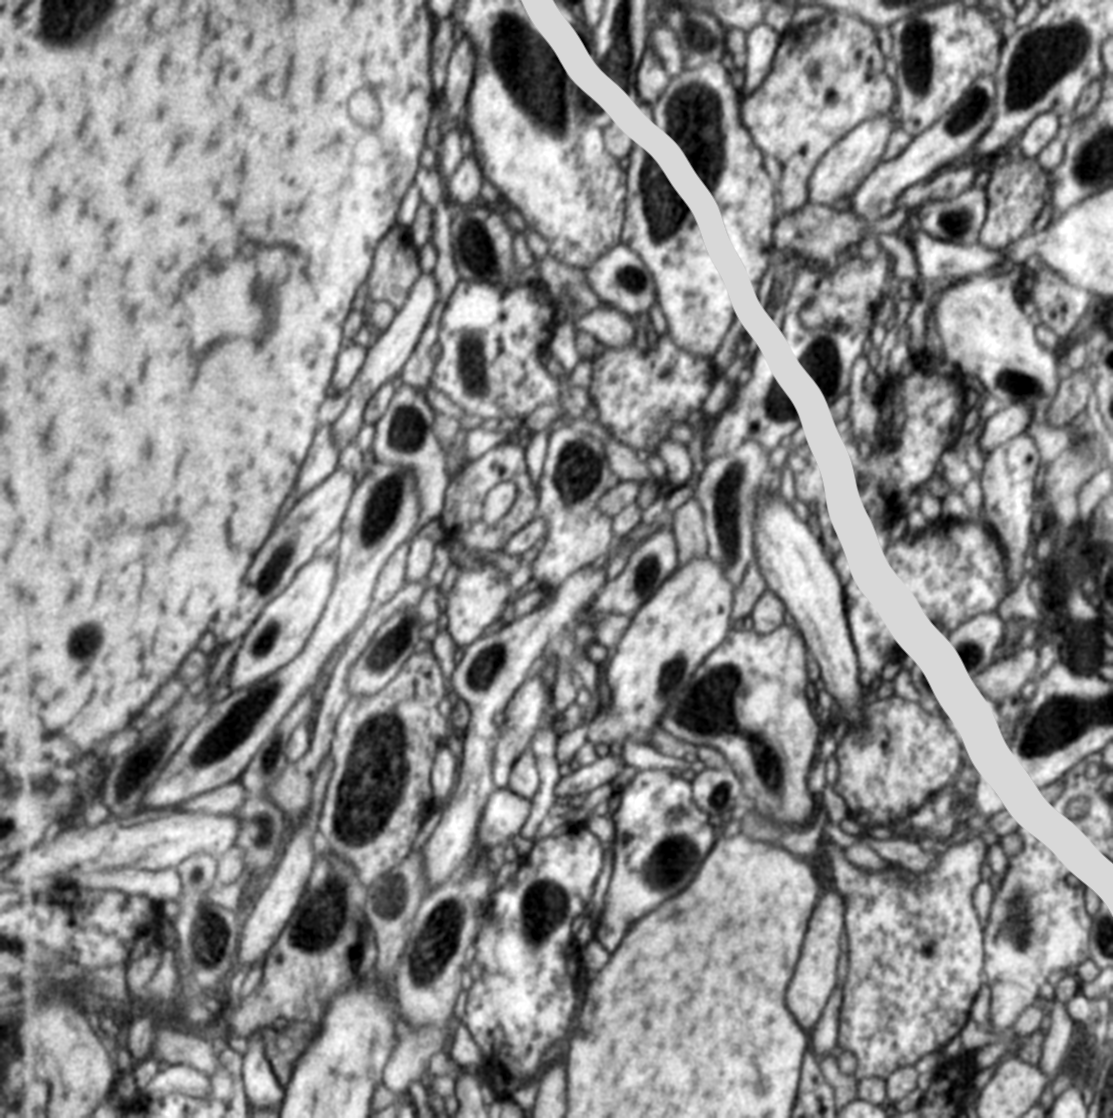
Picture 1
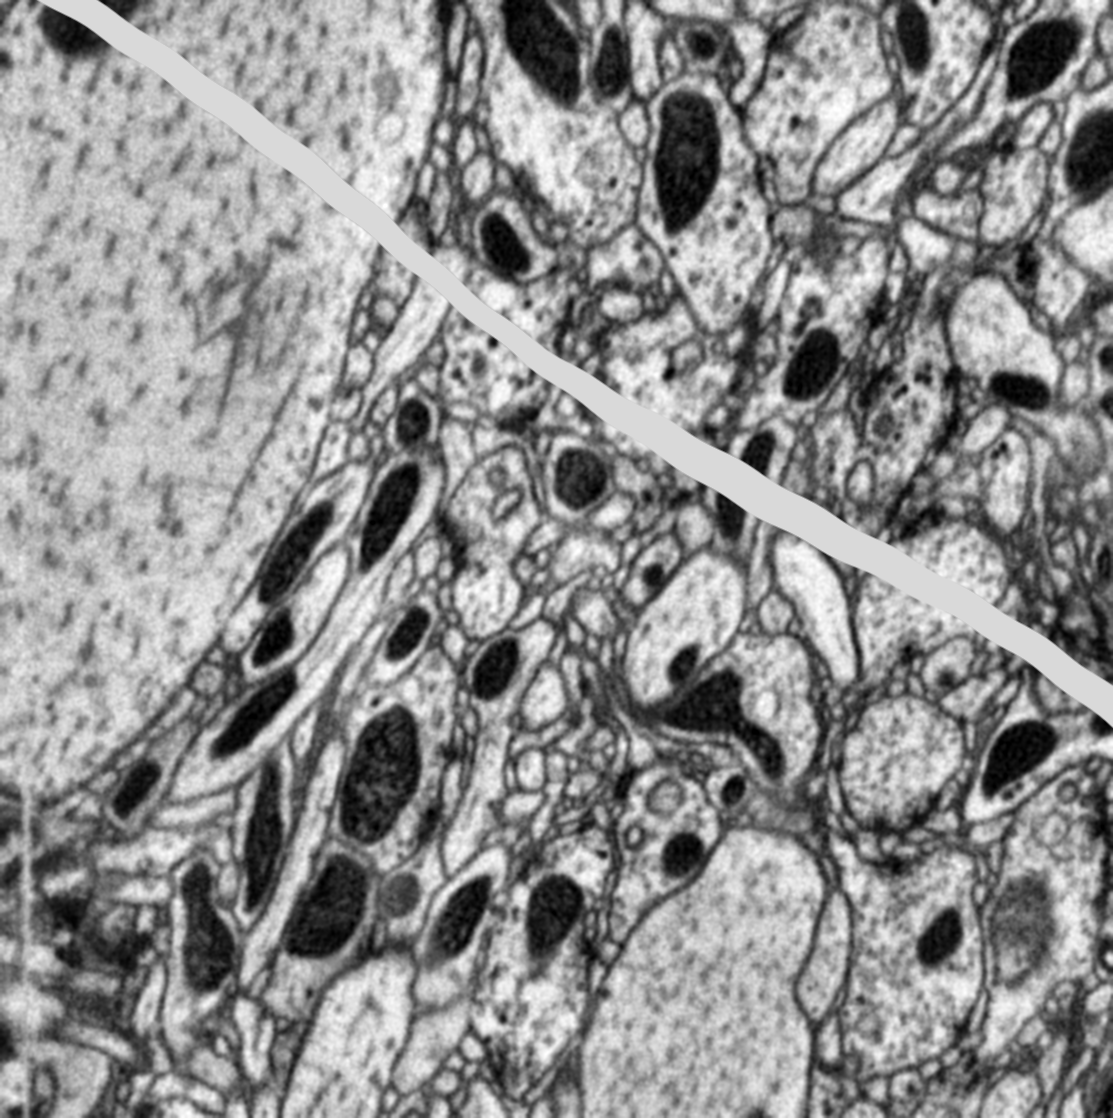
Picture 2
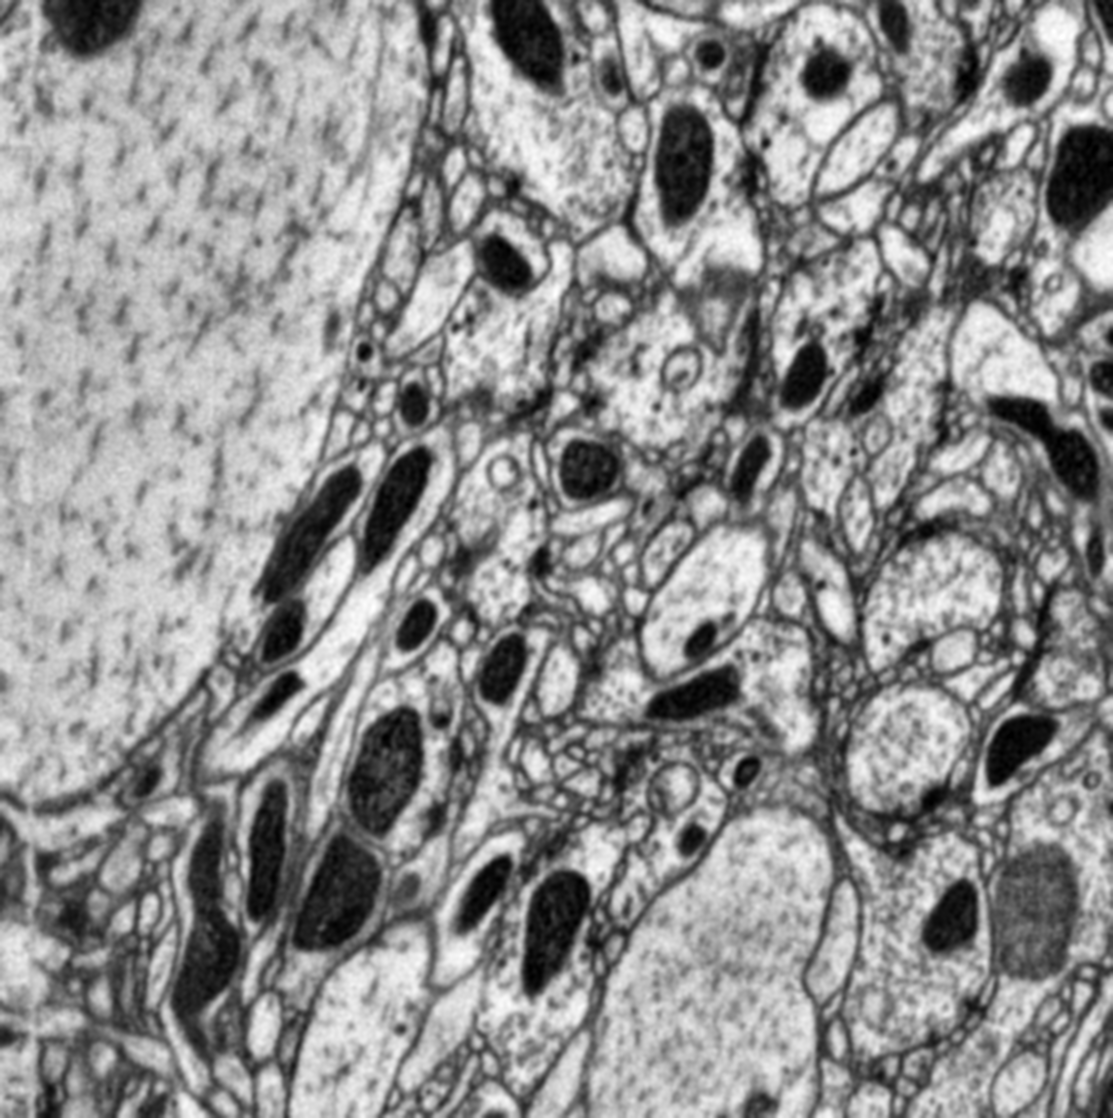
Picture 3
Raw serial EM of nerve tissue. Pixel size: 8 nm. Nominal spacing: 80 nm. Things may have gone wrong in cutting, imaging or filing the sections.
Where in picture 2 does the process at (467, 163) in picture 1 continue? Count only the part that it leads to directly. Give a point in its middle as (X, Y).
(478, 177)

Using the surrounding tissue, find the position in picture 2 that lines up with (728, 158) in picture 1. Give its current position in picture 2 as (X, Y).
(722, 158)

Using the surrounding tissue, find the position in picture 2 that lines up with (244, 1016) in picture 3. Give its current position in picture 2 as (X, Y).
(238, 1025)

